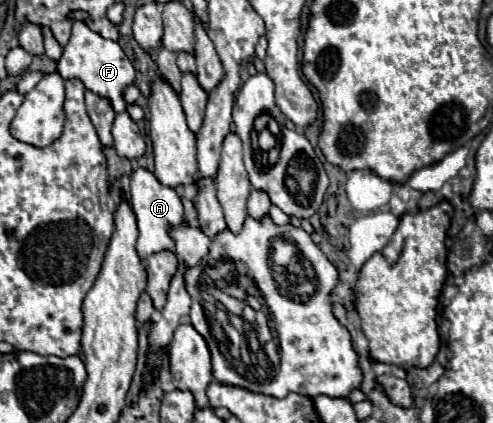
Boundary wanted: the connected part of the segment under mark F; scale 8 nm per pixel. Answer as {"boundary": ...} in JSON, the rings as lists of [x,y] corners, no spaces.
{"boundary":[[[76,21],[72,27],[72,37],[68,45],[64,47],[62,59],[58,61],[56,73],[62,79],[82,79],[84,85],[94,91],[100,97],[106,97],[116,113],[126,111],[126,101],[124,101],[124,89],[136,81],[136,71],[130,63],[130,59],[124,55],[122,47],[116,41],[102,39],[98,33],[86,27],[86,23]]]}

